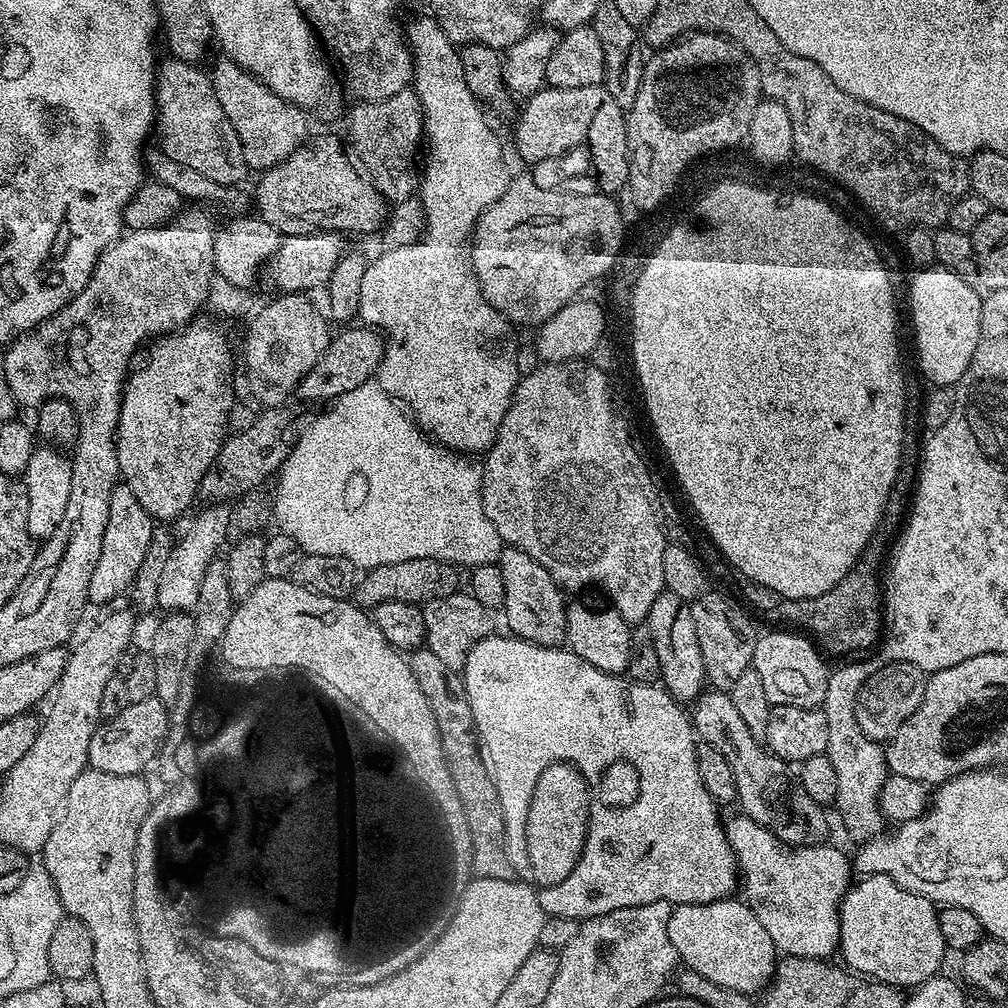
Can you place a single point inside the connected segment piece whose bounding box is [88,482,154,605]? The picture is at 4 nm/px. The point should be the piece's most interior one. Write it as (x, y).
(128, 530)

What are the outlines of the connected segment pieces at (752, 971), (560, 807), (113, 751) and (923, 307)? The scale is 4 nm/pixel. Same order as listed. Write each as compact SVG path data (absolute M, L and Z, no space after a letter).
M743 899L675 905L670 914L668 933L679 963L689 972L697 972L702 978L710 978L710 982L718 982L718 986L756 994L776 971L778 953L774 942L770 942L770 934L766 934L762 922L754 918L754 910L750 910Z
M565 761L551 764L539 775L527 810L528 867L537 887L549 888L570 876L584 849L588 824L589 796L584 776Z
M155 696L142 698L142 702L132 702L113 720L104 720L90 738L88 768L93 772L138 776L157 759L160 748L167 737L169 725L169 705Z
M943 266L919 269L907 285L906 306L912 311L912 328L916 331L916 356L920 359L920 372L932 386L954 386L966 374L974 349L978 347L978 334L982 330L982 296L971 288L965 277Z

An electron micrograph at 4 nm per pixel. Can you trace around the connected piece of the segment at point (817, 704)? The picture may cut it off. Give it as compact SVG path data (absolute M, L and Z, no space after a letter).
M772 630L759 637L754 646L752 668L758 670L769 704L820 708L826 698L826 682L830 671L824 665L821 649L807 635L796 630Z

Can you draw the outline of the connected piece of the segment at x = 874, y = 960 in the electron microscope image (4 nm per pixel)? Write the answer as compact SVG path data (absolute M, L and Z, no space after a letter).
M865 876L849 887L840 904L840 946L838 956L851 971L891 984L893 988L911 990L941 971L946 949L942 930L938 930L938 908L924 896L914 894L893 880L891 876Z

